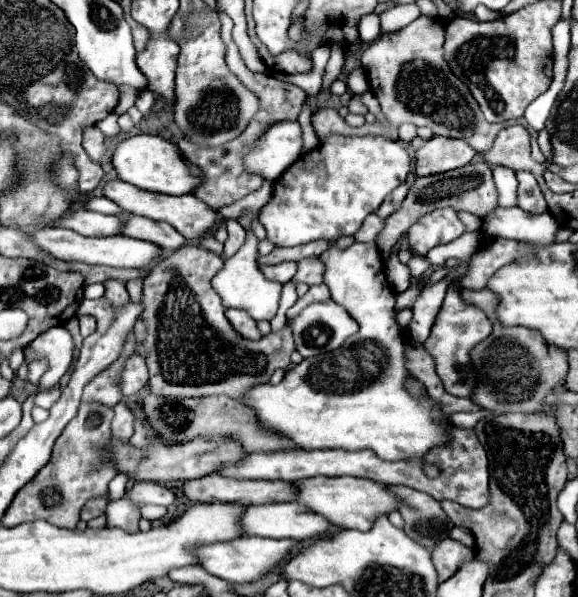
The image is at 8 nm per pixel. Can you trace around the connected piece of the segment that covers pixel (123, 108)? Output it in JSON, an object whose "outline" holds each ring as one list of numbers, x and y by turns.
{"outline":[[118,86,118,90,120,90,120,100,118,100,118,106,116,106,114,112,124,114,134,106,134,102,138,98,138,92,134,88,130,88,130,86]]}

